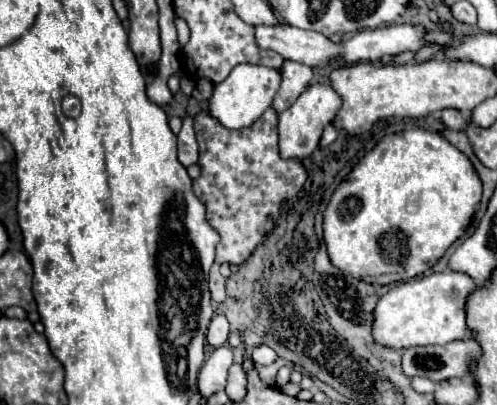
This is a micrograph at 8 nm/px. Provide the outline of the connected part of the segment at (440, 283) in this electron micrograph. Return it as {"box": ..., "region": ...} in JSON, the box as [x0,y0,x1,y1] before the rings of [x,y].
{"box":[373,272,477,348],"region":[[[435,272],[417,280],[409,280],[393,286],[383,294],[375,306],[373,338],[387,348],[411,348],[427,344],[447,344],[453,340],[467,340],[471,332],[465,326],[465,298],[477,286],[461,272]]]}

